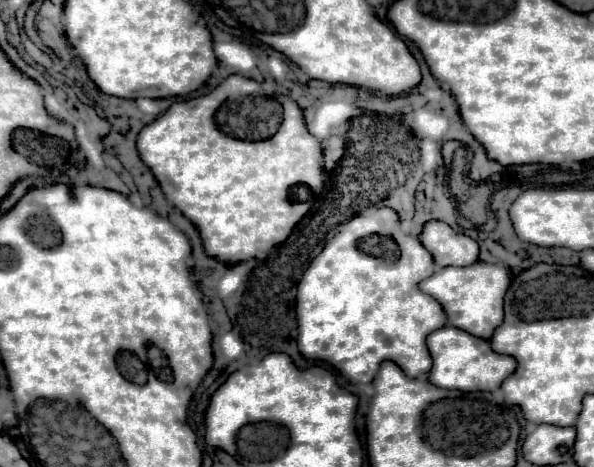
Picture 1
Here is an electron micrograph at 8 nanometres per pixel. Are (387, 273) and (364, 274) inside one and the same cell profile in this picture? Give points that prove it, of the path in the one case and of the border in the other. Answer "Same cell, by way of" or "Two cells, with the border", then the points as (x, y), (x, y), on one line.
Same cell, by way of (371, 272)

